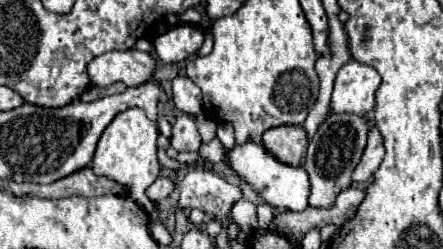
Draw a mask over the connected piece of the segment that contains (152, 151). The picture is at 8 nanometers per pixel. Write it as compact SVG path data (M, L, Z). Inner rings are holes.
M128 108L120 112L110 126L102 132L98 140L98 148L92 160L92 170L98 176L106 176L116 184L122 184L128 190L128 196L148 214L154 212L154 202L146 196L146 188L160 176L160 162L158 162L158 130L148 120L142 108Z

